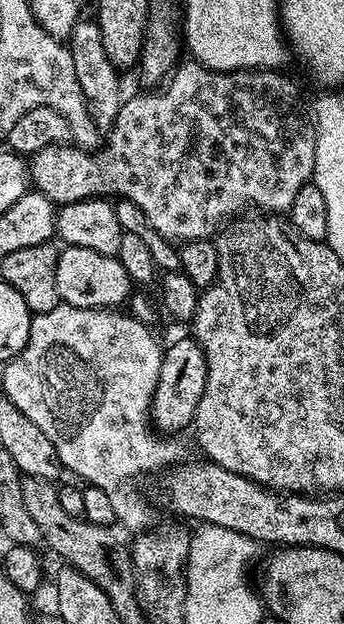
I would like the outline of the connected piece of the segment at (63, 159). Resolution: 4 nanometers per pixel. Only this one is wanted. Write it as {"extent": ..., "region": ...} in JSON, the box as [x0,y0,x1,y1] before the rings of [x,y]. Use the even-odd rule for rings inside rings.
{"extent":[28,61,316,245],"region":[[[197,61],[179,62],[172,74],[161,85],[153,89],[142,89],[139,95],[134,95],[125,100],[118,108],[114,118],[114,126],[110,128],[105,136],[106,144],[99,149],[95,155],[89,155],[89,150],[78,145],[55,145],[40,149],[28,159],[28,179],[33,190],[39,191],[52,200],[56,205],[67,203],[78,203],[81,199],[93,199],[95,197],[121,197],[132,201],[142,210],[145,217],[160,233],[160,237],[181,245],[193,239],[210,239],[217,236],[220,228],[227,221],[233,220],[235,216],[245,207],[263,207],[266,213],[289,212],[296,193],[305,183],[311,182],[314,177],[314,162],[316,161],[316,141],[314,140],[314,125],[308,118],[308,111],[302,108],[302,99],[298,96],[298,87],[282,75],[278,69],[243,69],[241,71],[217,71],[208,69],[204,64]]]}

